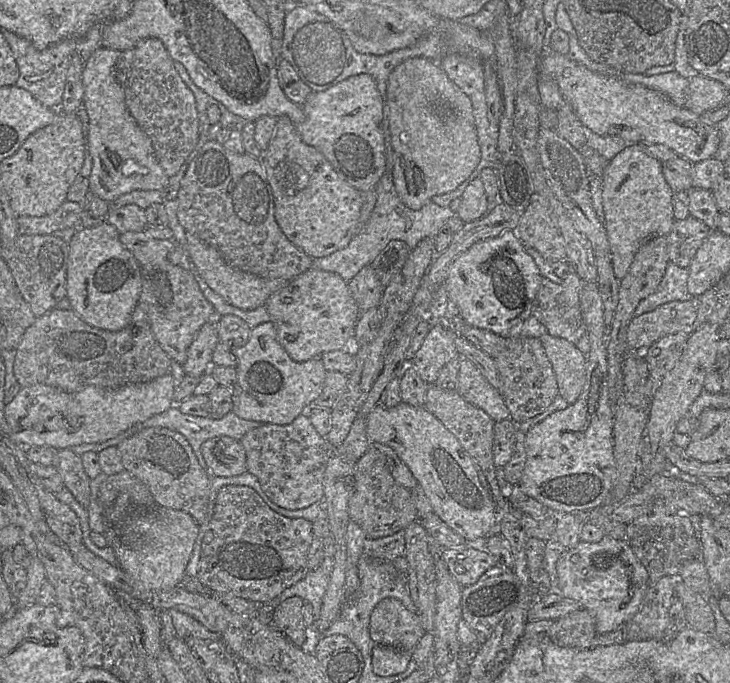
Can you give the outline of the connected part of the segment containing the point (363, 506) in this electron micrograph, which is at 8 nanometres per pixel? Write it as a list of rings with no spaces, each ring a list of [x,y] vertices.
[[[371,445],[365,454],[355,464],[355,490],[348,502],[350,521],[358,524],[366,538],[375,540],[393,535],[405,530],[412,522],[419,521],[418,511],[412,499],[411,491],[397,484],[391,475],[385,455]]]

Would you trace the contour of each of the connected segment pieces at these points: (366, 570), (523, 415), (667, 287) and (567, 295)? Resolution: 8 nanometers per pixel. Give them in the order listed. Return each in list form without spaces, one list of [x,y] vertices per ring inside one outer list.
[[[364,551],[358,562],[358,574],[360,579],[358,592],[344,603],[338,618],[319,635],[340,634],[346,636],[349,627],[354,627],[354,625],[358,625],[360,629],[364,626],[367,627],[373,609],[384,598],[398,599],[408,610],[416,611],[410,596],[406,572],[399,571],[391,561],[371,560],[368,553]]]
[[[506,337],[505,348],[495,359],[499,392],[510,413],[510,420],[521,423],[547,409],[558,395],[556,377],[539,338]]]
[[[669,261],[665,274],[656,291],[639,302],[634,317],[650,312],[672,301],[686,301],[693,297],[688,290],[690,267],[680,267]]]
[[[575,271],[561,283],[542,277],[534,302],[534,316],[551,336],[576,344],[586,333],[580,307],[582,285]]]

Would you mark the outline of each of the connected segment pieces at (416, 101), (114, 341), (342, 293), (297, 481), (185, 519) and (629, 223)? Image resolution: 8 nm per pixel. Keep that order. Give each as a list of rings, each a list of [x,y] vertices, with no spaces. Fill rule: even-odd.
[[[413,57],[391,72],[386,104],[394,157],[394,187],[408,208],[419,210],[433,196],[456,189],[480,162],[471,100],[448,78],[439,63]]]
[[[53,308],[26,329],[16,348],[13,374],[21,387],[37,384],[67,393],[88,386],[115,390],[151,381],[171,372],[172,360],[156,342],[147,316],[119,331],[93,327],[72,309]]]
[[[312,267],[273,293],[266,301],[265,307],[276,328],[277,340],[296,362],[320,358],[324,353],[335,350],[347,350],[355,336],[356,324],[361,315],[350,293],[348,282],[336,273]]]
[[[300,414],[288,425],[262,424],[248,431],[240,442],[246,454],[247,472],[258,479],[274,504],[299,510],[322,503],[324,472],[336,449],[316,431],[307,414]]]
[[[155,505],[147,513],[135,517],[121,527],[106,528],[104,536],[108,546],[113,550],[117,565],[134,581],[151,591],[167,591],[180,586],[186,578],[186,567],[191,557],[199,524],[184,512]]]
[[[629,146],[610,160],[602,176],[602,198],[605,214],[604,226],[608,236],[614,274],[621,280],[627,274],[640,246],[650,238],[667,236],[675,221],[674,191],[665,179],[663,162],[646,153],[643,146]]]

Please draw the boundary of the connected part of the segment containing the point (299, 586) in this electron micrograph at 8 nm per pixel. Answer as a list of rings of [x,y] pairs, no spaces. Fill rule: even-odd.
[[[324,557],[322,563],[315,570],[308,572],[303,579],[286,588],[277,598],[267,603],[267,605],[270,605],[274,609],[283,600],[298,596],[312,605],[313,615],[317,621],[331,578],[333,565],[333,557]]]

